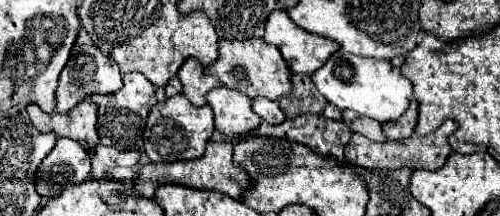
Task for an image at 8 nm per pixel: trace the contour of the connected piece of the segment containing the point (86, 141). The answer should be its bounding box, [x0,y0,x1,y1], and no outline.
[26,100,98,150]

